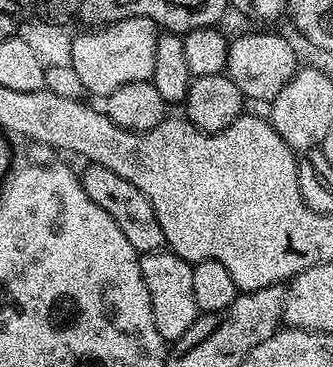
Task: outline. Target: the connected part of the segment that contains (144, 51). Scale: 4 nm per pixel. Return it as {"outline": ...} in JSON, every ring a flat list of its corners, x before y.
{"outline":[[129,18,112,26,90,28,85,32,87,34,78,32,73,35,70,66,76,68,76,76,80,76,80,84,87,95,105,96,116,92,116,88,124,88,124,84,153,79,160,30,152,20]]}

